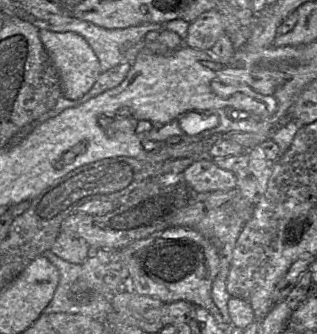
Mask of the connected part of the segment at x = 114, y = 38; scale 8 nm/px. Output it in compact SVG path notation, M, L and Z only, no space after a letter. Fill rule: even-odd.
M74 20L61 25L46 25L52 32L75 32L90 45L105 72L122 62L128 48L144 39L148 32L162 31L164 24L144 23L127 28L106 29L93 23Z

